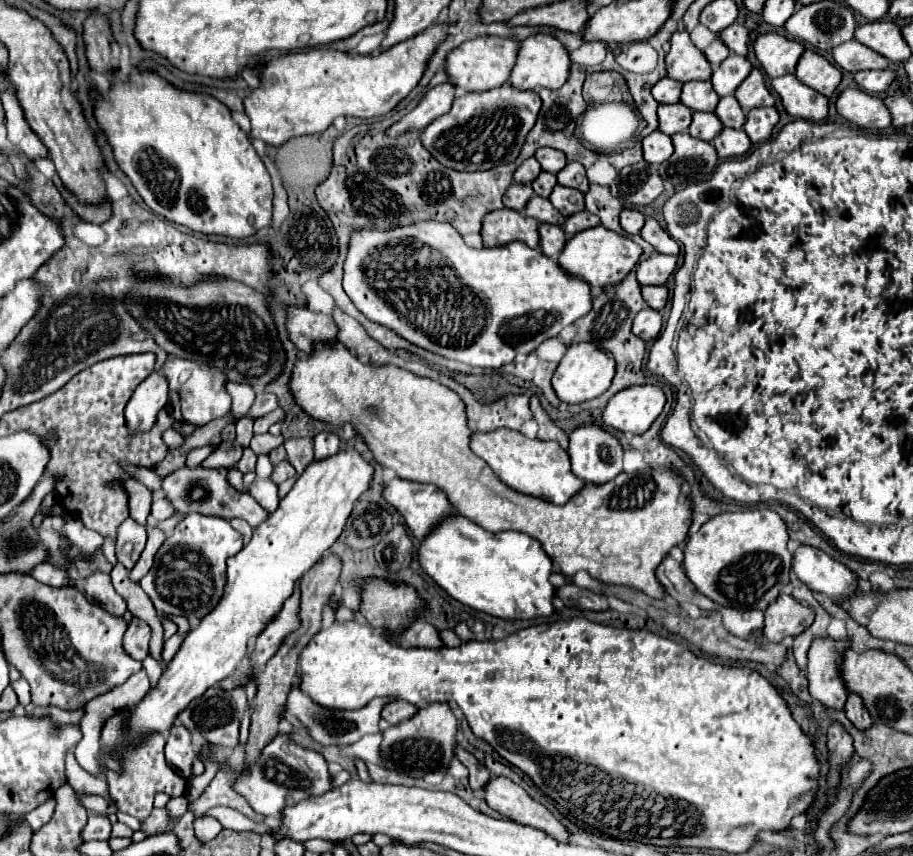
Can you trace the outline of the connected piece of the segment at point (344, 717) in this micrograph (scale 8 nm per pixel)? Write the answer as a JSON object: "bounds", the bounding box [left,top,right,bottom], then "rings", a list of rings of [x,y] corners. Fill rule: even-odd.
{"bounds":[282,670,390,746],"rings":[[[300,670],[296,674],[296,682],[288,694],[288,704],[284,706],[282,712],[282,720],[290,722],[292,728],[306,728],[310,738],[322,746],[346,746],[346,744],[354,744],[356,740],[360,740],[366,734],[376,734],[378,732],[378,722],[380,722],[380,710],[382,706],[390,702],[390,700],[372,700],[368,702],[364,708],[358,710],[330,710],[330,708],[320,708],[320,704],[316,704],[310,696],[306,696],[300,690]]]}

